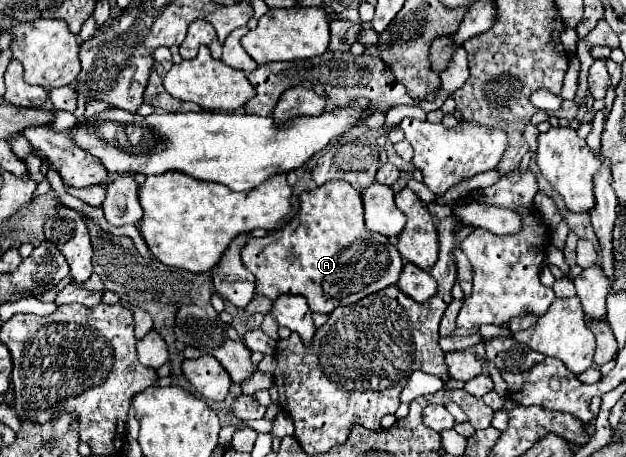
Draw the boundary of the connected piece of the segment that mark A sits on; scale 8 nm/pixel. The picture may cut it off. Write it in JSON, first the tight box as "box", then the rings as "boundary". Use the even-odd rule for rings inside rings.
{"box":[241,182,403,314],"boundary":[[[327,182],[311,192],[299,196],[299,212],[279,230],[271,232],[265,238],[251,238],[241,250],[241,260],[249,272],[255,274],[255,292],[277,300],[281,294],[301,294],[307,298],[311,312],[331,314],[337,306],[353,304],[373,292],[379,292],[387,286],[393,286],[401,274],[403,262],[397,248],[383,234],[369,232],[363,220],[363,202],[361,192],[347,182]]]}

